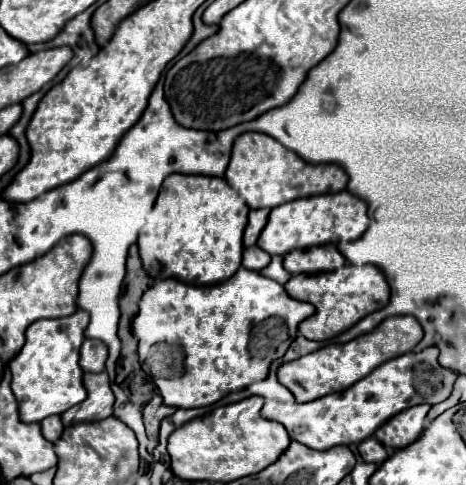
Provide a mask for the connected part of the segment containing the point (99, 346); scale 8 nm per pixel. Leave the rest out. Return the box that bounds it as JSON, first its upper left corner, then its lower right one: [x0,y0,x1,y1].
[79,339,109,373]

